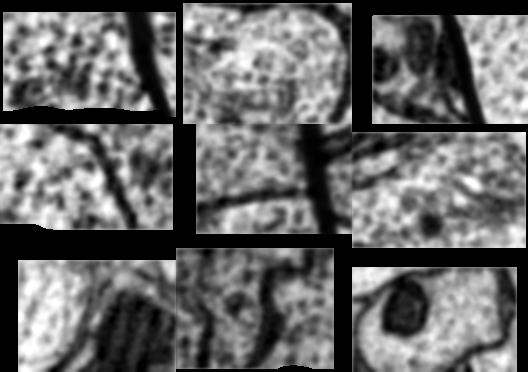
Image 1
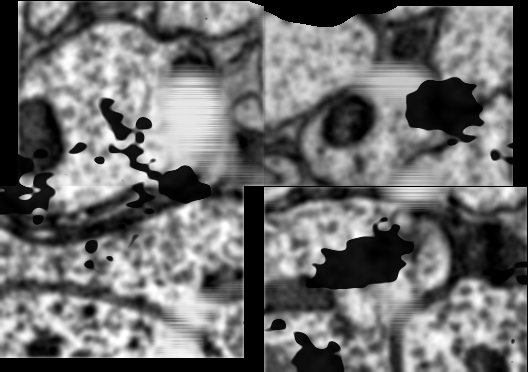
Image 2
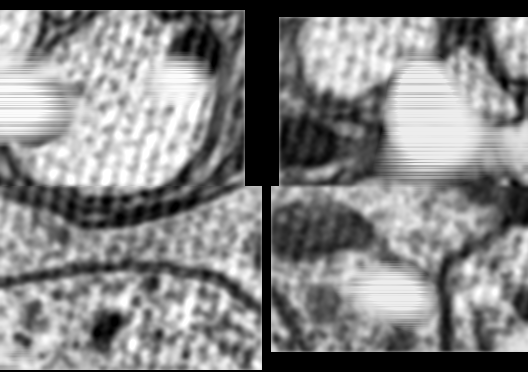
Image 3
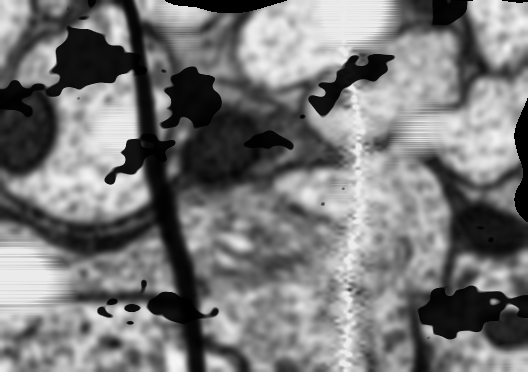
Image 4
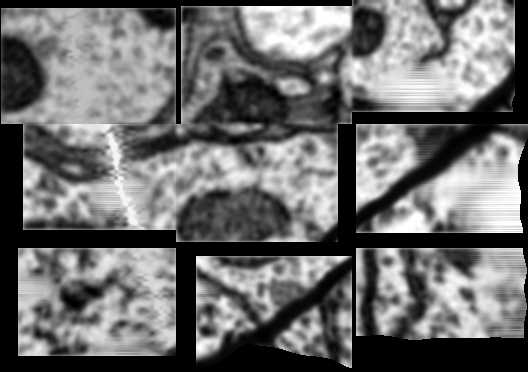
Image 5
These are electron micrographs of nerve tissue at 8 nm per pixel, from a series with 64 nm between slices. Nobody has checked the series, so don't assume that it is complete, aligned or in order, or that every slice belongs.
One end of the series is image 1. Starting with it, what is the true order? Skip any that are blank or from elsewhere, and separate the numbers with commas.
1, 4, 2, 3, 5

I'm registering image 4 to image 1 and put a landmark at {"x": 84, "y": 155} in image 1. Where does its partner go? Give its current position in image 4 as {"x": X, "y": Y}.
{"x": 224, "y": 369}

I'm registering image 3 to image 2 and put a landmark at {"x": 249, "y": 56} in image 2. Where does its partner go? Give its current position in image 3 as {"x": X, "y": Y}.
{"x": 288, "y": 37}

